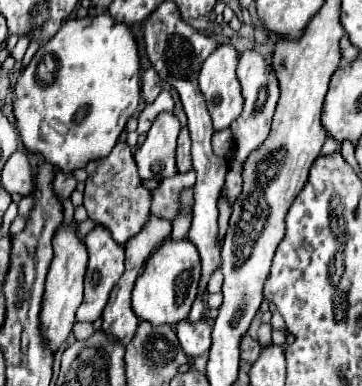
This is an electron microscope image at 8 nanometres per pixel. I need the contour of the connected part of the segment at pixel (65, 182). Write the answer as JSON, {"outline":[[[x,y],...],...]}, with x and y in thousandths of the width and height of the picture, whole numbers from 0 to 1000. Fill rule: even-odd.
{"outline":[[[155,443],[149,453],[149,495],[160,505],[160,516],[193,510],[193,500],[210,490],[210,464],[204,448],[177,448],[177,443]]]}

